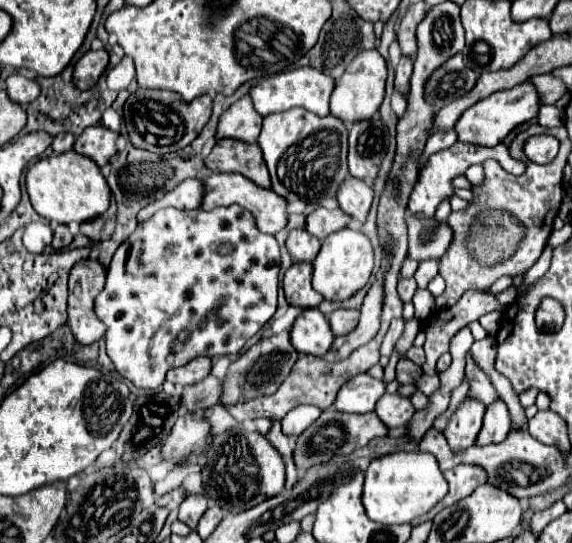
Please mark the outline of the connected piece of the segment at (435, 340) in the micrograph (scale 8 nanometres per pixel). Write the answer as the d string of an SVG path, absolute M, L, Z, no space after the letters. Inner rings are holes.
M468 290L464 296L452 306L436 312L430 322L424 326L426 330L426 342L424 342L424 352L426 352L426 362L422 366L424 374L436 376L436 360L448 352L448 344L454 338L454 334L468 326L470 322L478 320L480 316L500 310L500 304L496 302L494 294L488 292L476 292Z

